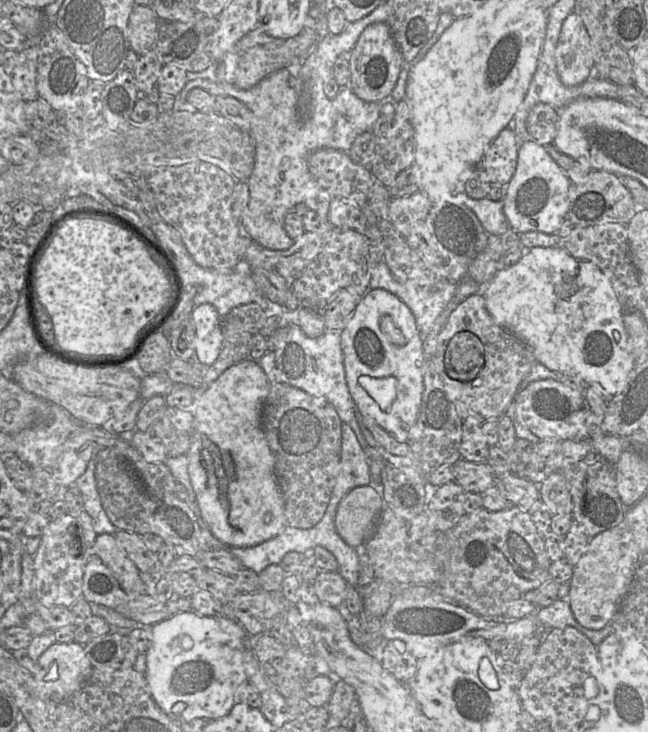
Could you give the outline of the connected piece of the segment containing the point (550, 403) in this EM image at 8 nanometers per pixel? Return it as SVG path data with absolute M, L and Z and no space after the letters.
M542 379L529 383L525 388L519 389L506 415L512 420L519 422L529 429L540 440L582 440L587 438L587 429L601 424L602 417L596 417L588 408L583 396L578 391L574 391L569 386L554 380Z

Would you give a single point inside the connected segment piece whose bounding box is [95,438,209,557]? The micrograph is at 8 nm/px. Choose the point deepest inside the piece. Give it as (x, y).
(138, 496)

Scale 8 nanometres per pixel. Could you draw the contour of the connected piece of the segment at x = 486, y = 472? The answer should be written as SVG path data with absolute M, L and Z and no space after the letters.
M459 459L452 465L454 481L465 492L482 494L496 483L495 475L487 462L475 463Z

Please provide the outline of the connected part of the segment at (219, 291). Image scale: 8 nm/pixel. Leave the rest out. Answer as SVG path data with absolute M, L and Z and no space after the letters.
M155 219L150 226L153 235L165 248L177 266L184 286L196 286L198 293L194 297L194 306L209 303L212 304L223 319L229 312L244 304L257 302L269 309L269 301L261 294L258 286L250 273L250 266L242 263L232 271L216 271L198 265L189 254L179 232L162 219Z

